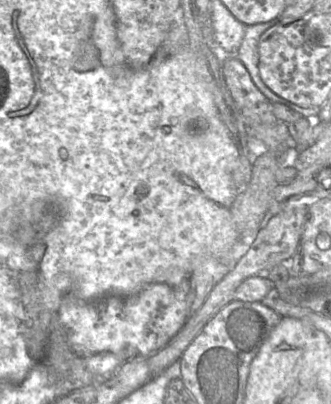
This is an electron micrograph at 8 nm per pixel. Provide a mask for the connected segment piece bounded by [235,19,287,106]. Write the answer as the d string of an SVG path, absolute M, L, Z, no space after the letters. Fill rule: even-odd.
M278 19L266 23L254 24L246 27L245 36L240 48L238 49L237 57L247 68L253 82L259 90L268 98L270 102L280 103L287 106L287 100L276 95L263 82L259 69L259 41L261 35L270 27L275 25Z

